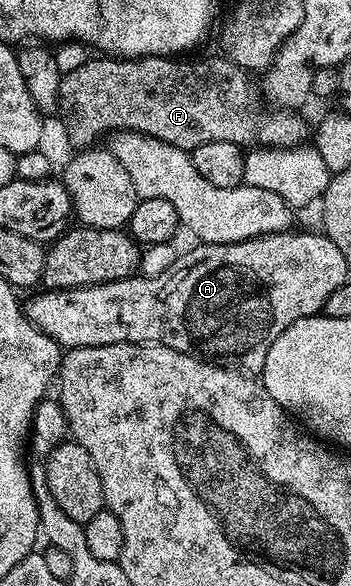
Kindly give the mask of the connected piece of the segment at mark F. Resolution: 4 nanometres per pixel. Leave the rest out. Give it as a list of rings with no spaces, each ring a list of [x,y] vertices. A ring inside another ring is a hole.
[[[95,56],[99,58],[91,58],[88,62],[83,62],[80,66],[75,66],[70,71],[69,69],[64,73],[63,79],[61,80],[61,88],[59,89],[59,109],[57,111],[58,117],[63,117],[63,122],[67,125],[67,138],[69,141],[75,145],[75,148],[91,148],[96,145],[95,142],[98,140],[102,134],[110,135],[112,132],[130,132],[132,134],[144,134],[145,136],[149,136],[150,138],[156,138],[157,140],[161,140],[162,142],[168,142],[169,144],[173,144],[177,148],[181,148],[185,151],[193,151],[196,150],[198,146],[201,144],[209,144],[213,140],[229,140],[233,144],[237,144],[238,146],[244,148],[274,148],[276,150],[290,150],[292,146],[302,146],[304,143],[308,141],[307,138],[307,122],[302,118],[302,113],[296,112],[294,110],[285,110],[282,108],[272,108],[264,99],[261,97],[260,91],[258,89],[255,90],[251,87],[251,78],[252,75],[248,73],[248,71],[242,70],[241,67],[238,66],[236,62],[232,62],[230,58],[226,56],[218,56],[219,58],[207,58],[204,62],[183,62],[187,60],[180,60],[178,57],[172,56],[170,58],[117,58],[114,56]]]

